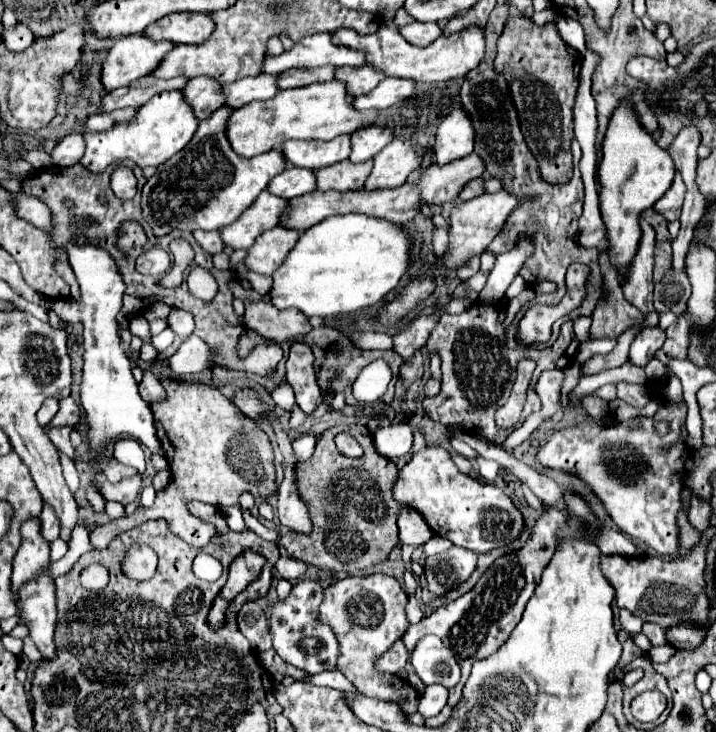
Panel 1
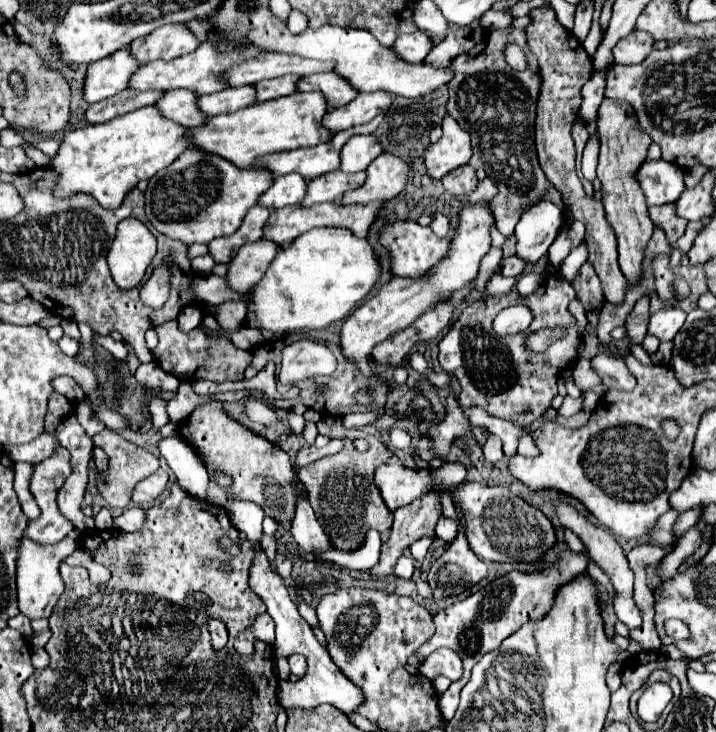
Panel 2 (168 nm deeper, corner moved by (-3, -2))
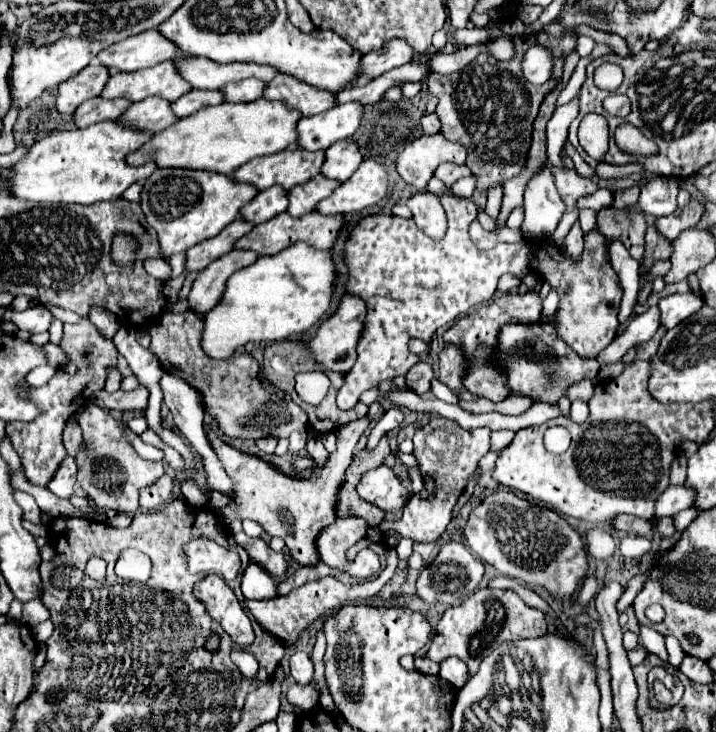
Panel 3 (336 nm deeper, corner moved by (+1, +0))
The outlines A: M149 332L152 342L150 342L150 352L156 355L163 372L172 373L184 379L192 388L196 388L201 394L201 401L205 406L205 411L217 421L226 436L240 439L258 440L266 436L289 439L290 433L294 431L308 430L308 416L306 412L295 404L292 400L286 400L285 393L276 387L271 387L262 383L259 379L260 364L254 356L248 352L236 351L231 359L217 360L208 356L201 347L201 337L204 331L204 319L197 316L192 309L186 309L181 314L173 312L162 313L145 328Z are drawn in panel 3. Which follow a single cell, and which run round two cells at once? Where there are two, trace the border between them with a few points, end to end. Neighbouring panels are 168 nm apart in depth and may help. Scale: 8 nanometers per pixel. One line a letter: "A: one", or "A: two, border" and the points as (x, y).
A: one

